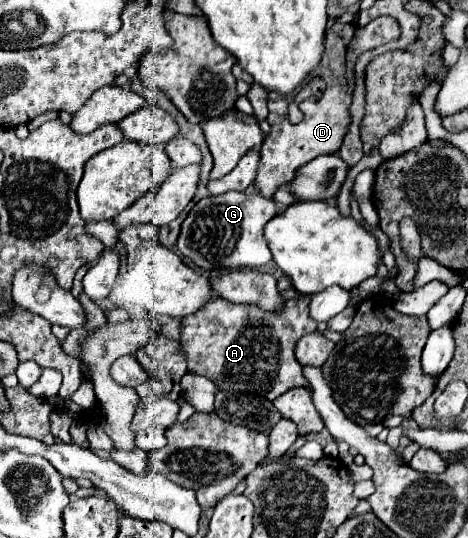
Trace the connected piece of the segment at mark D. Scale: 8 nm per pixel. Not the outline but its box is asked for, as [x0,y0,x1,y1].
[255,16,401,198]

